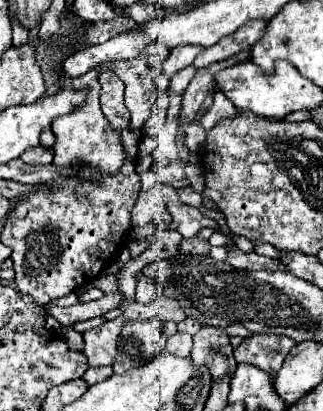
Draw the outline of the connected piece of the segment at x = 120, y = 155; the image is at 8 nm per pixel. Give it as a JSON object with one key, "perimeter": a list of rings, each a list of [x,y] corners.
{"perimeter":[[[91,69],[89,73],[69,79],[65,77],[65,73],[59,75],[57,79],[57,87],[59,89],[85,89],[87,91],[87,99],[85,105],[81,105],[81,109],[73,109],[73,113],[67,113],[65,117],[57,117],[57,121],[53,121],[51,129],[55,133],[55,159],[53,163],[57,167],[69,167],[73,163],[85,163],[91,167],[99,167],[105,173],[117,173],[125,161],[125,151],[119,143],[119,135],[115,133],[115,129],[109,125],[109,121],[103,117],[101,113],[101,105],[99,105],[99,81],[97,81],[97,69]]]}

